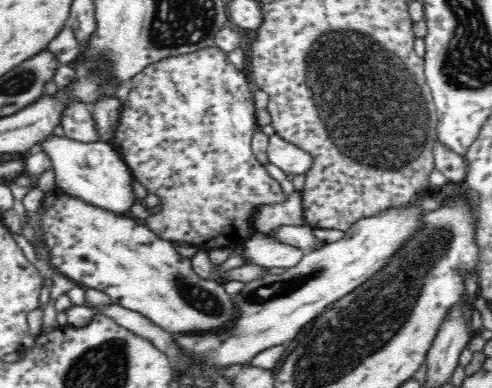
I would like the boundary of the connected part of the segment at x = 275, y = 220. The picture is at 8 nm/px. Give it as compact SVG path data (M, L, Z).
M292 193L282 203L262 203L254 207L255 227L258 231L271 233L280 225L307 225L304 221L304 208L301 193Z

